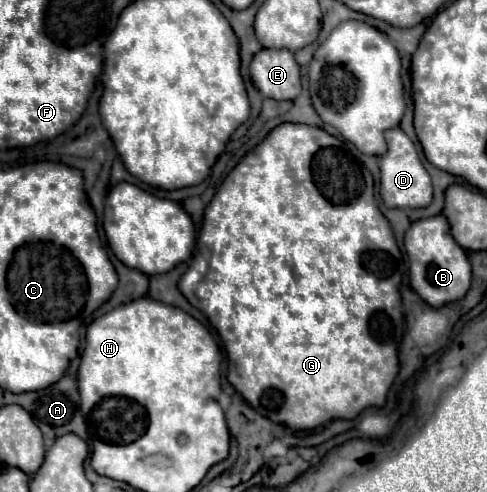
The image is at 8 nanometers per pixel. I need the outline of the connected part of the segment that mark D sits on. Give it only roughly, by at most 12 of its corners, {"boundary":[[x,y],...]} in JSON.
{"boundary":[[400,129],[384,133],[380,195],[386,207],[432,203],[432,181]]}

